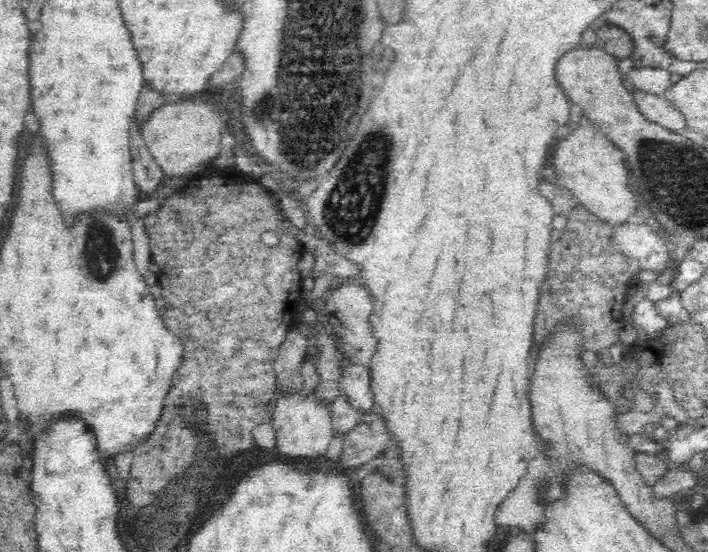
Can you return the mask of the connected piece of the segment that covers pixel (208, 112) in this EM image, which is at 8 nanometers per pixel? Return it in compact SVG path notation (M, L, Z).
M176 100L166 102L152 113L142 125L141 139L146 145L146 150L150 151L150 155L162 169L164 180L167 182L171 178L198 175L208 170L221 149L223 138L221 125L220 114L208 101Z

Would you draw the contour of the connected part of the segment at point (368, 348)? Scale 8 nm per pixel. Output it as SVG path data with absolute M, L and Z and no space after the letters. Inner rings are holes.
M354 281L336 282L321 302L326 320L330 324L330 337L334 340L342 360L348 363L367 366L370 356L374 354L376 339L370 333L368 314L370 314L370 297L364 287Z

